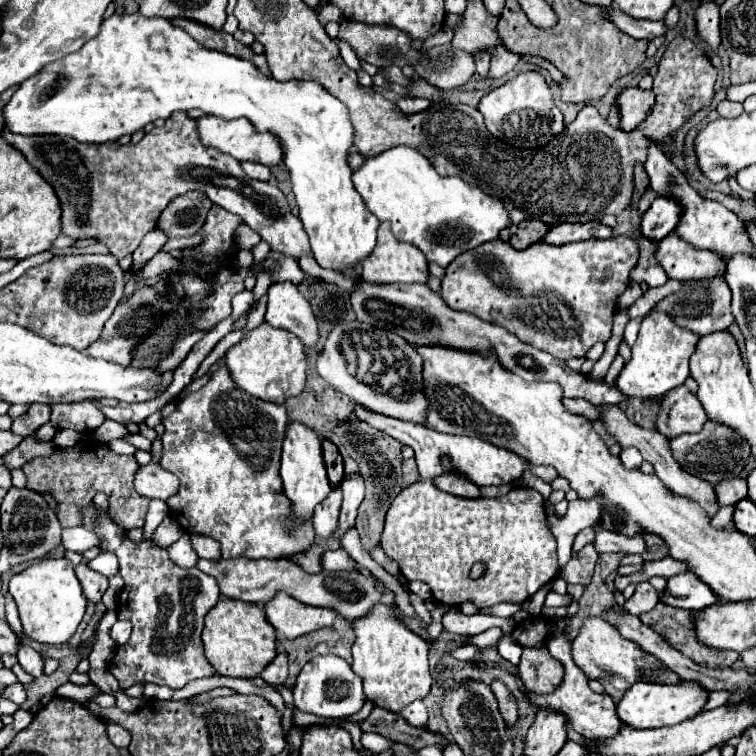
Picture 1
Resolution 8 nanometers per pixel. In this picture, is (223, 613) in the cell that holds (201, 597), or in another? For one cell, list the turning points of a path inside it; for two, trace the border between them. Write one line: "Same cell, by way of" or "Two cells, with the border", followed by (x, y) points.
Two cells, with the border (217, 673), (214, 666), (206, 658), (202, 632), (205, 628), (205, 617), (213, 611), (214, 606), (221, 600), (221, 597)

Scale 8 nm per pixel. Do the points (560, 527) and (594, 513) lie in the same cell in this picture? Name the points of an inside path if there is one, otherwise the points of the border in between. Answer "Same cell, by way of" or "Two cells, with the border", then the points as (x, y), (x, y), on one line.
Same cell, by way of (577, 515)

